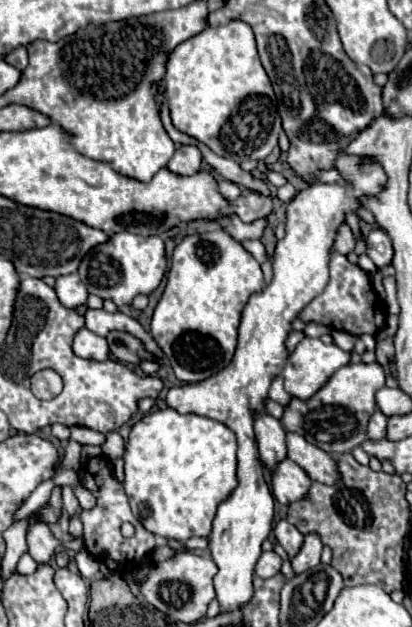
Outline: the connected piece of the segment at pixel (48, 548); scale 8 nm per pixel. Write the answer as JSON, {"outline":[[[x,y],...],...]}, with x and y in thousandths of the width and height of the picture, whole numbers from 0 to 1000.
{"outline":[[[73,820],[73,833],[68,833],[63,861],[68,861],[68,880],[92,900],[121,896],[131,874],[146,868],[131,858],[131,852],[121,848],[117,836],[97,823],[78,823],[78,820]]]}

